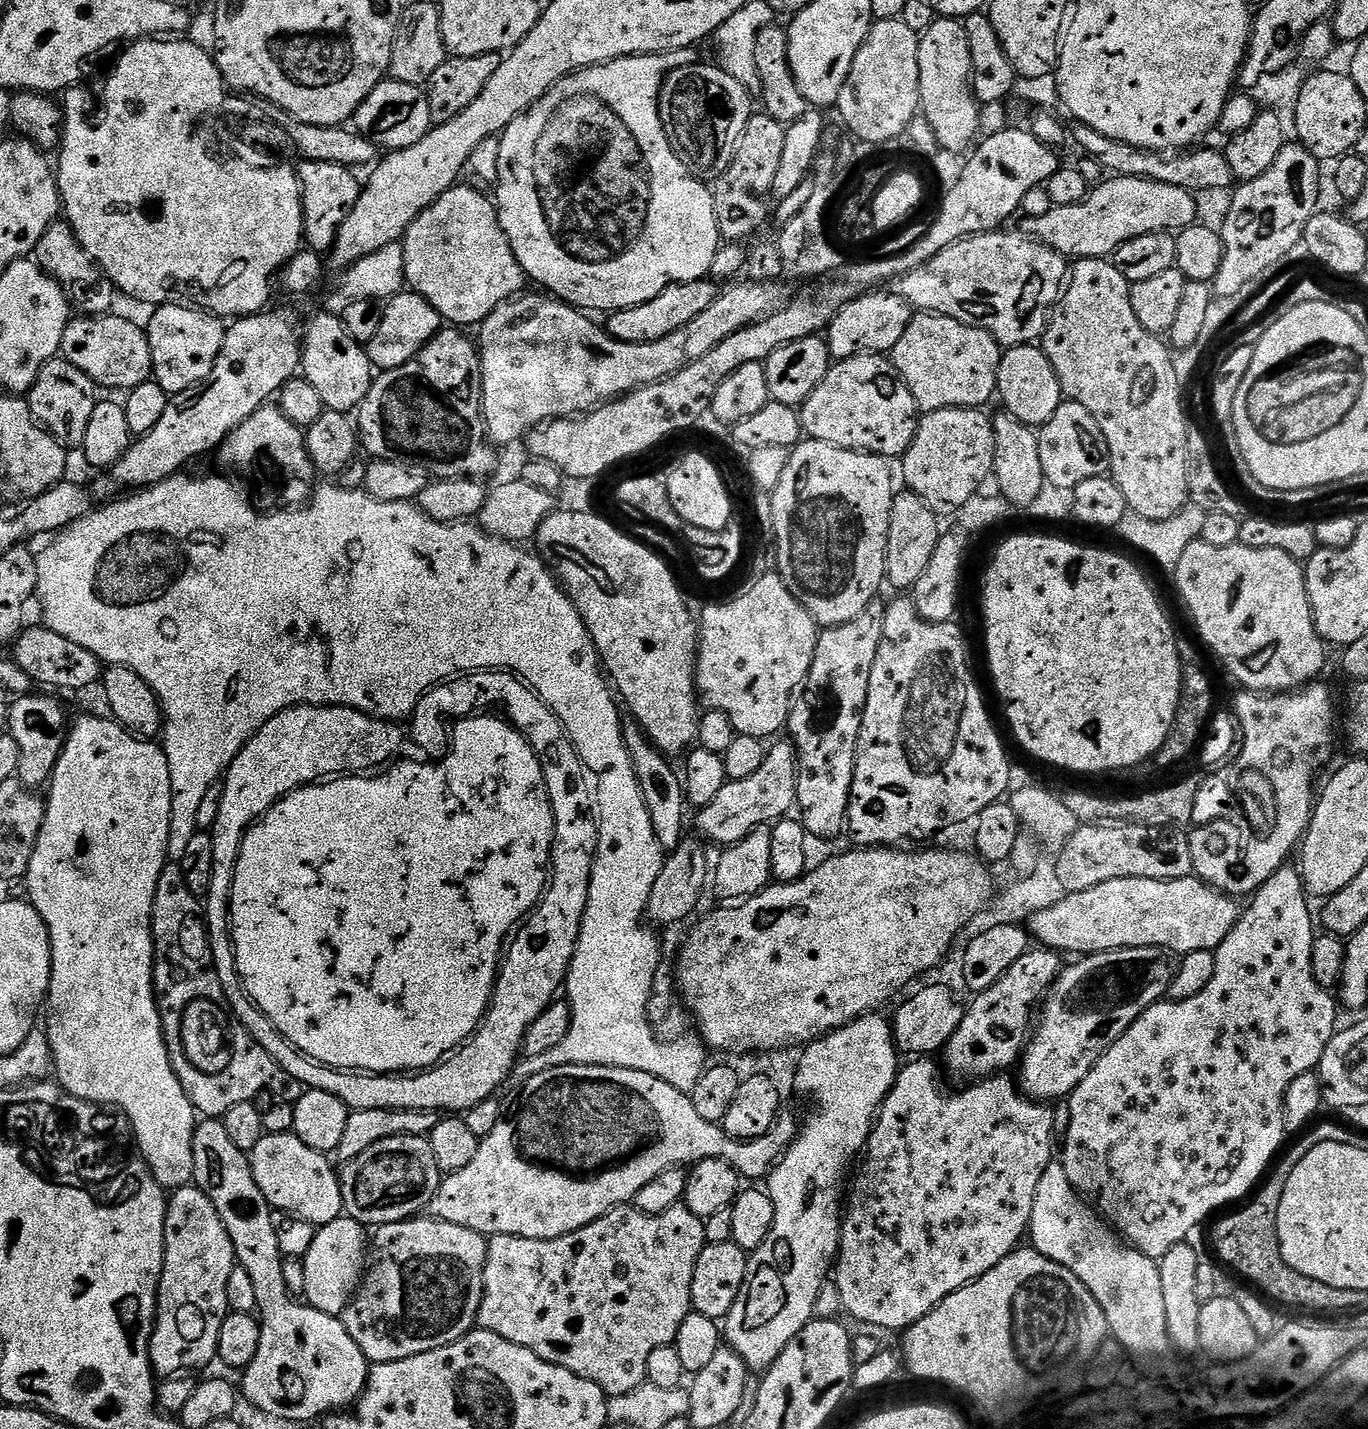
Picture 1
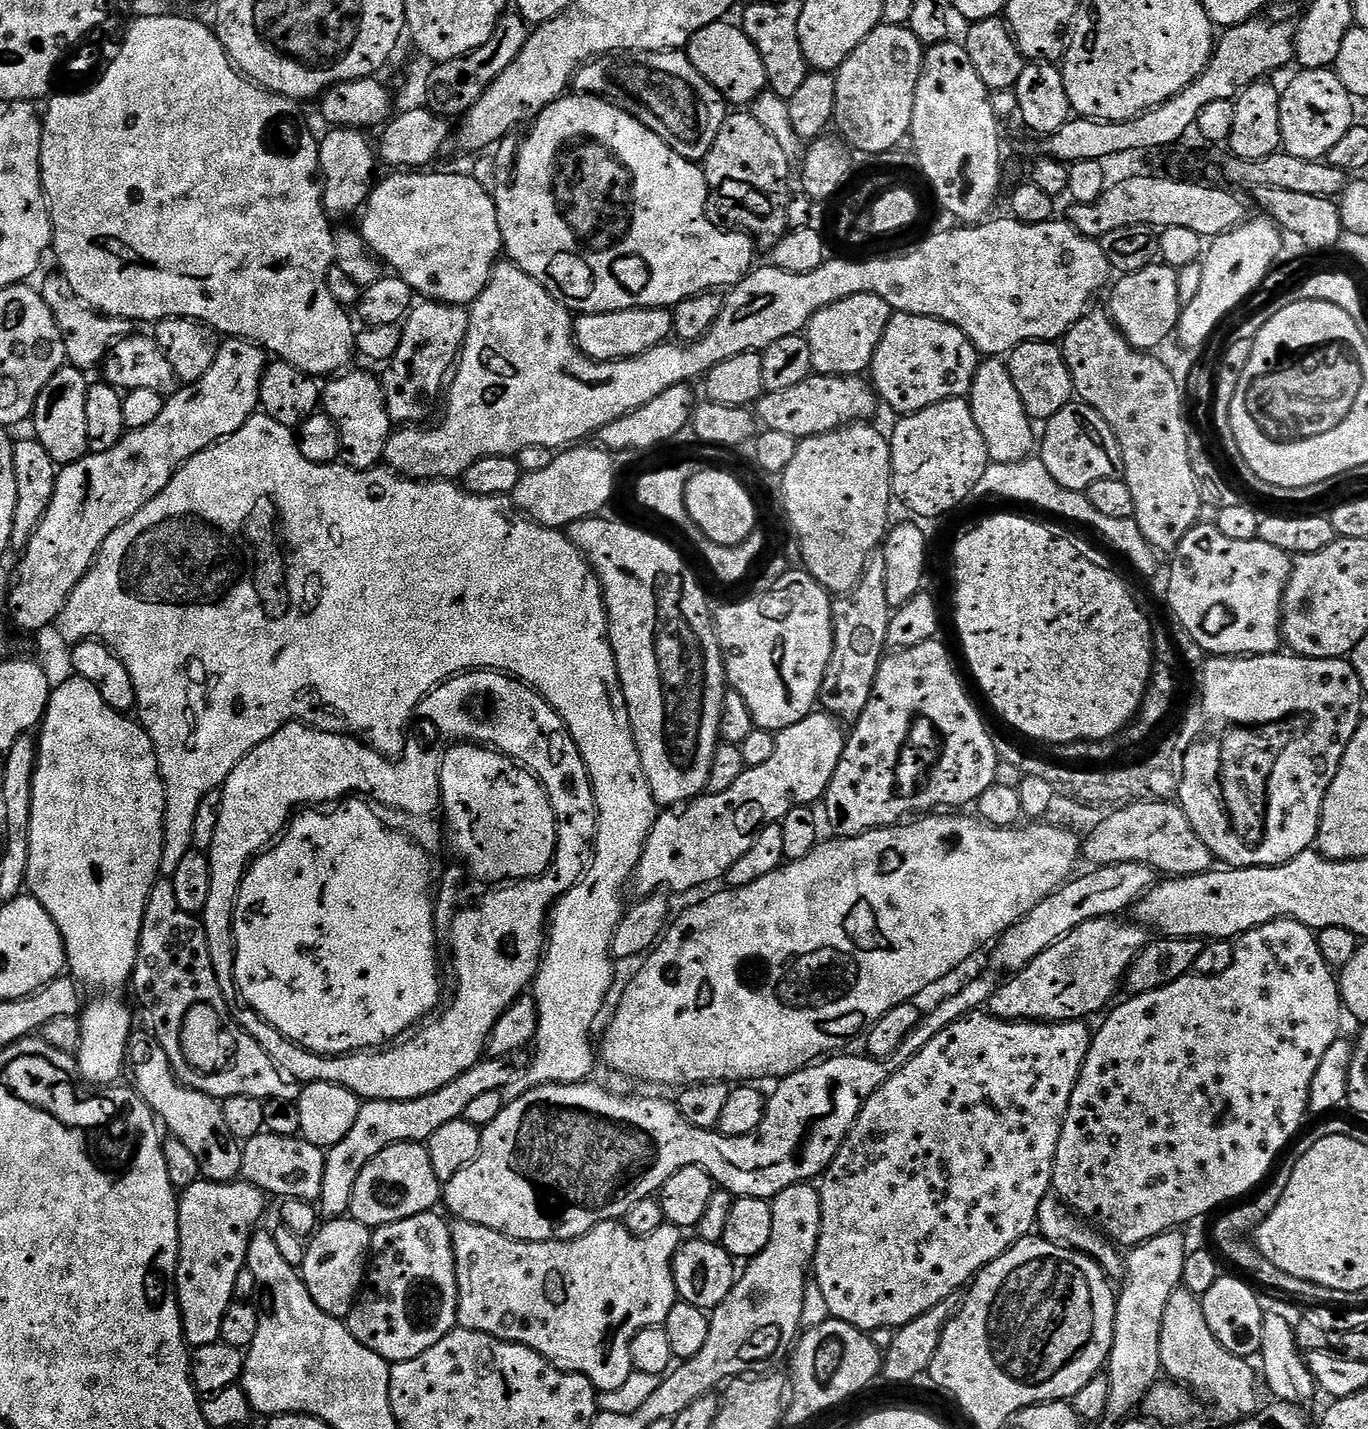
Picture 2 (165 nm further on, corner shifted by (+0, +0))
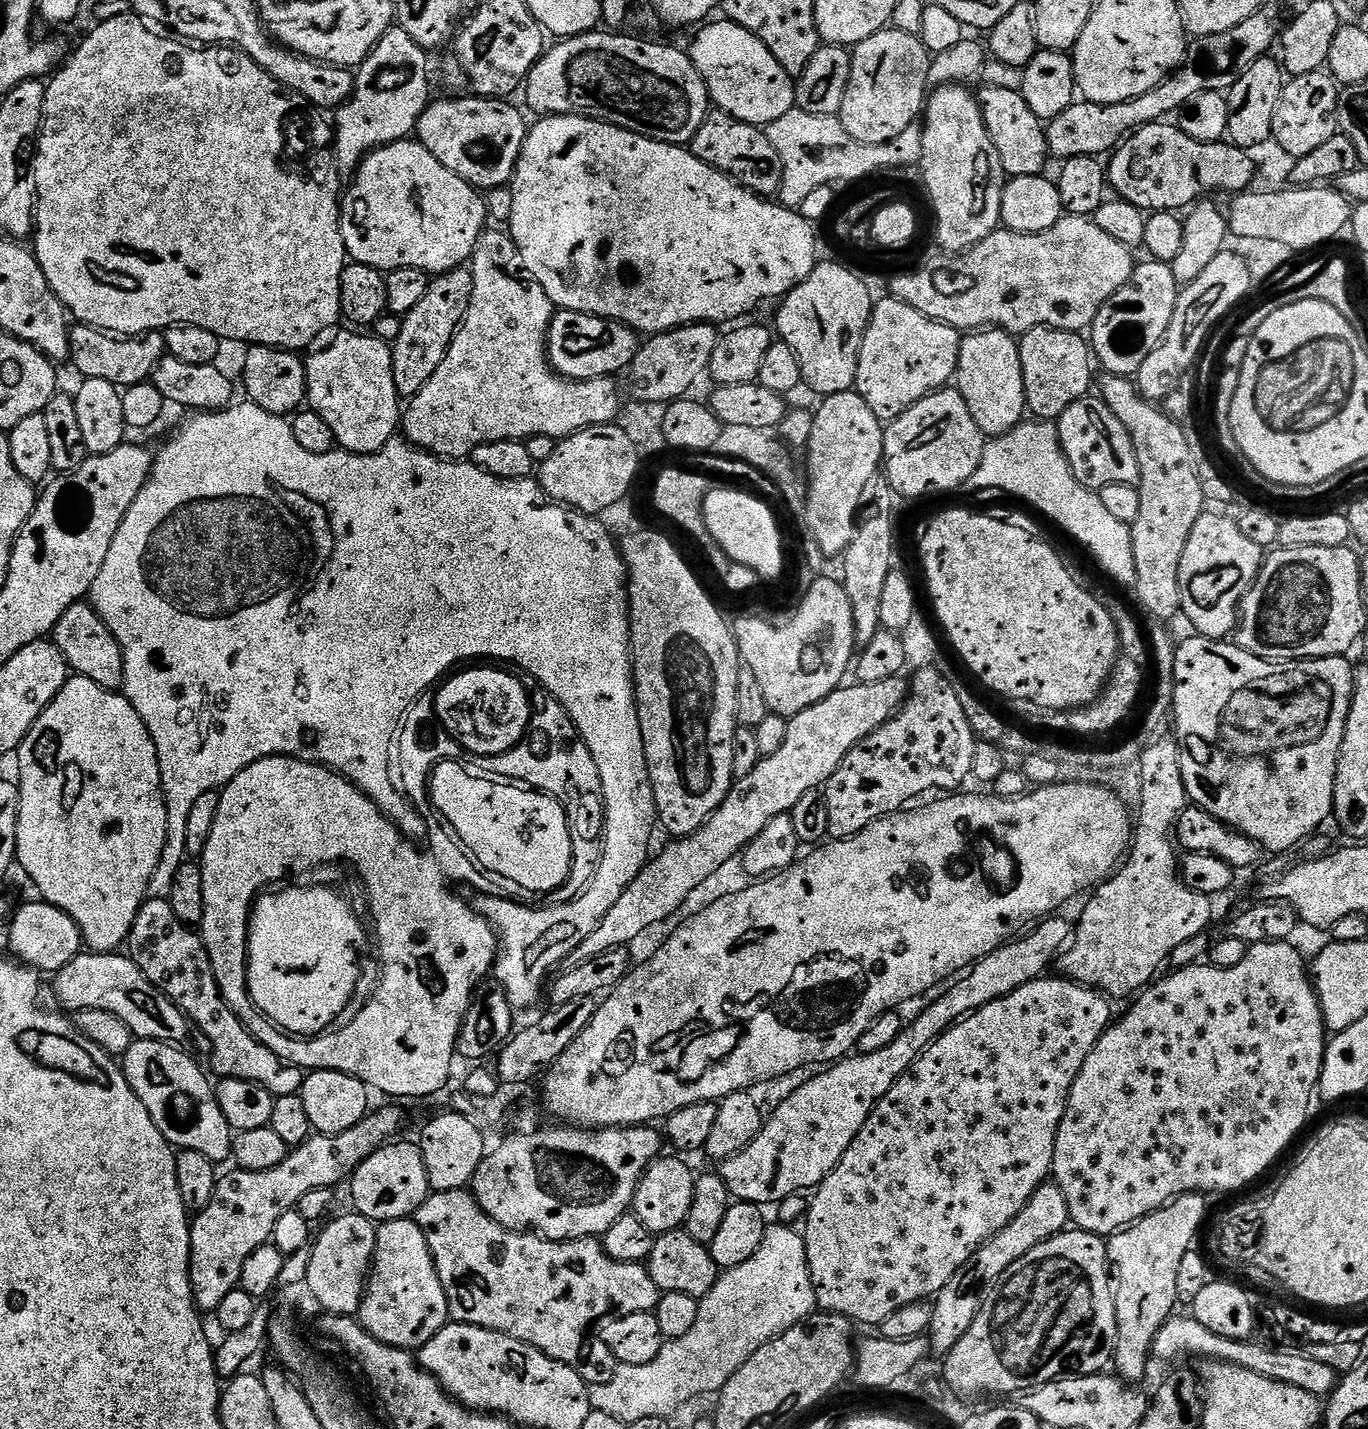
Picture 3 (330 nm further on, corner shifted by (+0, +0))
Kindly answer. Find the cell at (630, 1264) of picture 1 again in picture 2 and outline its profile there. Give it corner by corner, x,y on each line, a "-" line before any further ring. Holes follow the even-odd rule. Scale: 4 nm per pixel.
456,1220
451,1225
451,1229
452,1249
456,1259
456,1277
458,1278
457,1325
466,1330
485,1332
487,1336
493,1336
495,1340
525,1344
528,1348
533,1348
545,1360
550,1360
555,1368
561,1368
563,1372
574,1372
578,1376
585,1376
597,1393
618,1390
618,1386
626,1383
626,1378
630,1378
630,1374
634,1371
630,1358
630,1342
634,1338
634,1334
638,1334
643,1328
658,1328
664,1325
666,1318
670,1318
670,1310
674,1310
674,1306
678,1303
672,1263
682,1243
682,1232
681,1229
667,1222
658,1230
654,1230
654,1234
636,1236
623,1222
603,1220
586,1234
573,1240
543,1240
542,1242
515,1240
506,1234
498,1234
486,1226
467,1224
464,1220

